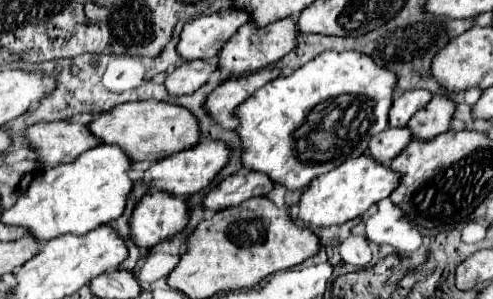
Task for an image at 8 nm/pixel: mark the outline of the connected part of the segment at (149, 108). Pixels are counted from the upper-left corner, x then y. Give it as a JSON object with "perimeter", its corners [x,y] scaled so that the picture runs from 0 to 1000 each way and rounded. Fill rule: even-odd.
{"perimeter":[[[294,334],[294,341],[249,341],[221,375],[205,375],[197,401],[181,408],[181,441],[205,468],[209,482],[241,488],[266,542],[318,542],[323,528],[335,528],[339,515],[387,495],[404,468],[404,428],[400,401],[367,355],[318,341],[318,334]]]}

